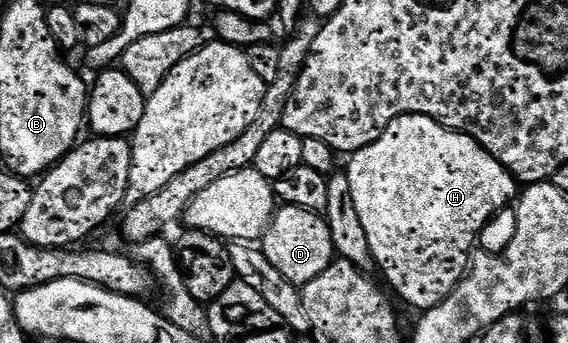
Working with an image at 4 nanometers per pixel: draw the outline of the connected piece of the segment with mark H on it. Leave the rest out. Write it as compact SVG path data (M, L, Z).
M407 113L398 119L394 119L390 123L390 127L386 127L386 131L382 131L379 139L374 143L370 143L370 147L362 147L357 153L351 154L349 161L352 162L346 166L346 172L350 179L350 192L354 194L354 207L358 211L358 216L362 219L362 228L366 231L366 243L370 243L370 251L372 252L375 268L377 270L380 268L381 275L388 280L389 286L387 285L387 288L397 298L400 296L406 304L413 305L417 311L438 307L438 303L442 303L442 299L446 299L456 290L458 283L464 278L470 268L470 258L477 248L476 236L487 227L488 220L495 213L502 212L508 204L509 208L518 197L518 182L516 178L512 176L509 169L502 167L502 163L498 163L498 159L494 159L494 155L486 152L474 138L469 137L463 131L448 129L434 119L417 113Z

